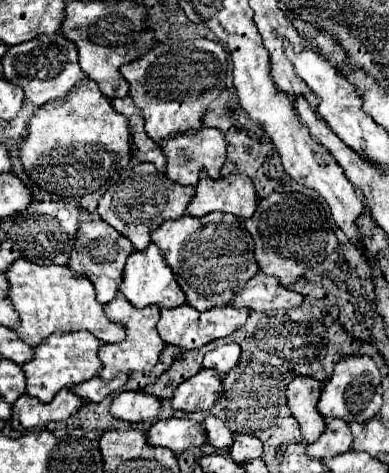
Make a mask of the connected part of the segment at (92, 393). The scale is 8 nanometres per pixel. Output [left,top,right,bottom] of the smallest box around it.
[72,374,128,402]

